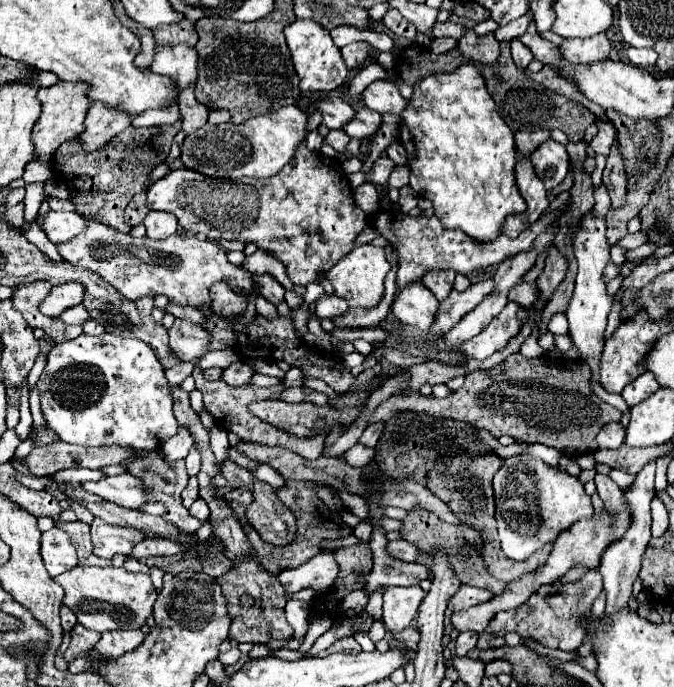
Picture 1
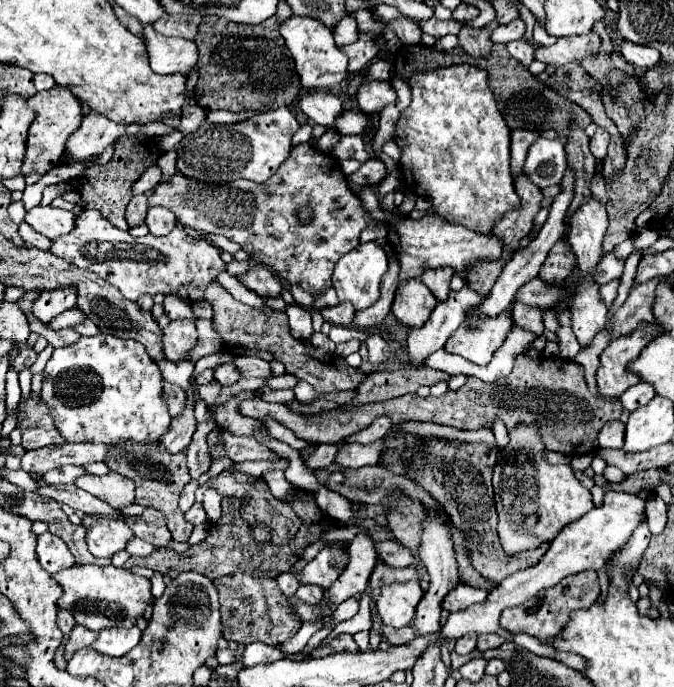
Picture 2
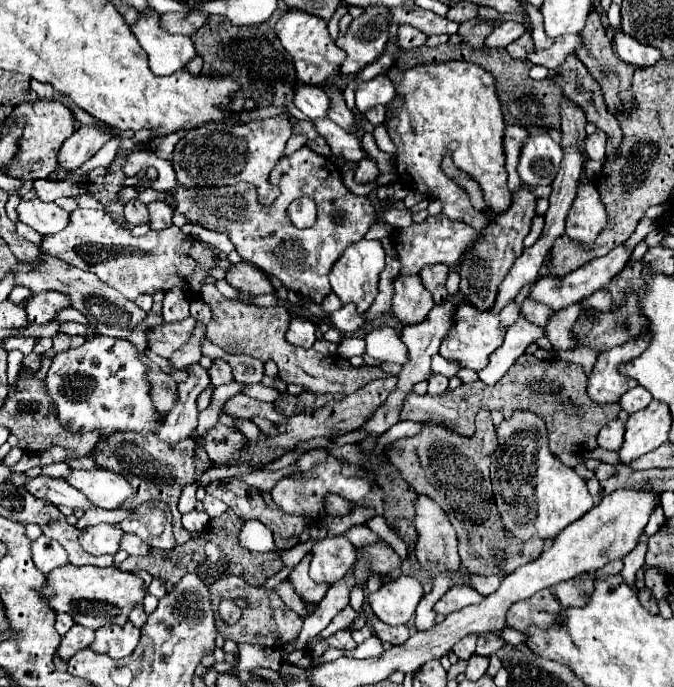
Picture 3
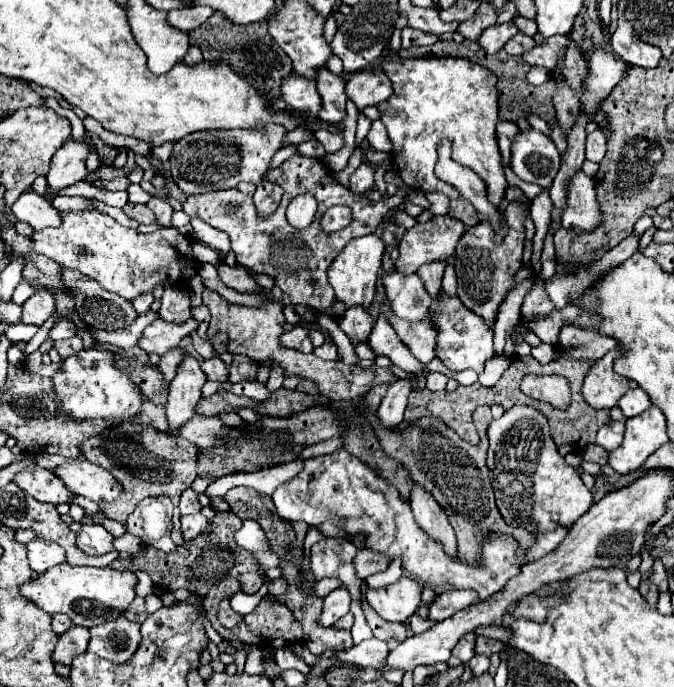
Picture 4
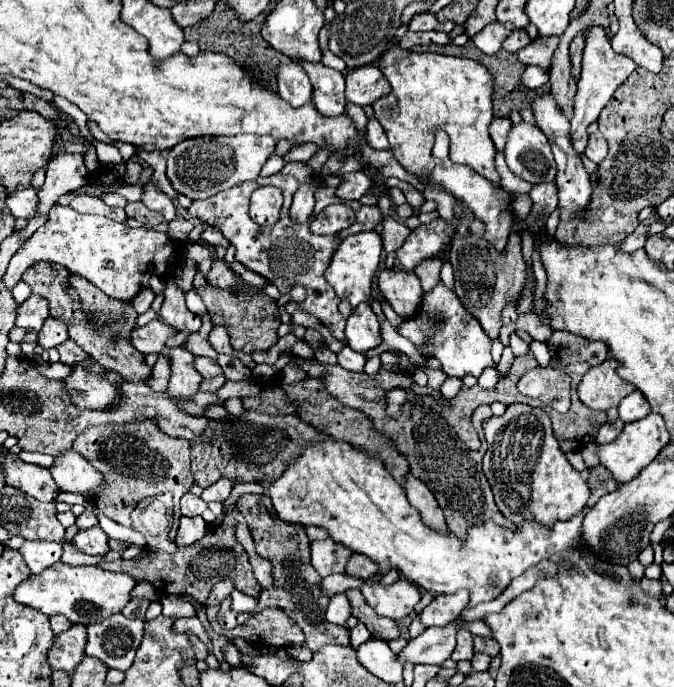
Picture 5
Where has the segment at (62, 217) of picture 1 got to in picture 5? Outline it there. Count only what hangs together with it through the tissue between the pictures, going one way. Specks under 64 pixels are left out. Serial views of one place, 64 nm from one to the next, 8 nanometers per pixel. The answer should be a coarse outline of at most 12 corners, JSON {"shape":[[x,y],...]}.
{"shape":[[20,188],[6,196],[14,218],[30,220],[38,204],[36,188]]}

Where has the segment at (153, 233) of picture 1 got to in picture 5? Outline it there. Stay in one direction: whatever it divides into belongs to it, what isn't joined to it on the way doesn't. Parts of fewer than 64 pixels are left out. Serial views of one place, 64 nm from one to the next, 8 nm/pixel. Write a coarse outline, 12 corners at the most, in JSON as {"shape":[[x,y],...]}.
{"shape":[[148,182],[142,202],[160,212],[166,222],[176,216],[172,200]]}

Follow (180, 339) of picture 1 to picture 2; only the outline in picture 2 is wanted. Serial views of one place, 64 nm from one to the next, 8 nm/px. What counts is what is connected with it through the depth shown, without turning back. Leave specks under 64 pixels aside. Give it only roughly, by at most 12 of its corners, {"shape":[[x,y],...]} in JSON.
{"shape":[[174,320],[162,330],[162,352],[180,362],[194,344],[192,320]]}

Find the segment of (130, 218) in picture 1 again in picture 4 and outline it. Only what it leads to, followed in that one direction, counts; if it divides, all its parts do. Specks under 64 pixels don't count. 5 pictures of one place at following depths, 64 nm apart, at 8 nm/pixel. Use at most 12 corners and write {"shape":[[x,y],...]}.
{"shape":[[128,202],[122,210],[140,224],[154,224],[154,212]]}

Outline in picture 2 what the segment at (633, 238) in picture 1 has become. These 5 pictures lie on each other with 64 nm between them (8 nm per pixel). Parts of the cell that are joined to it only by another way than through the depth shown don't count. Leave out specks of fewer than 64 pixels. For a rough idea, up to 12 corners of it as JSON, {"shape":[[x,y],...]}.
{"shape":[[646,228],[636,236],[636,248],[650,248],[658,240],[654,230]]}

